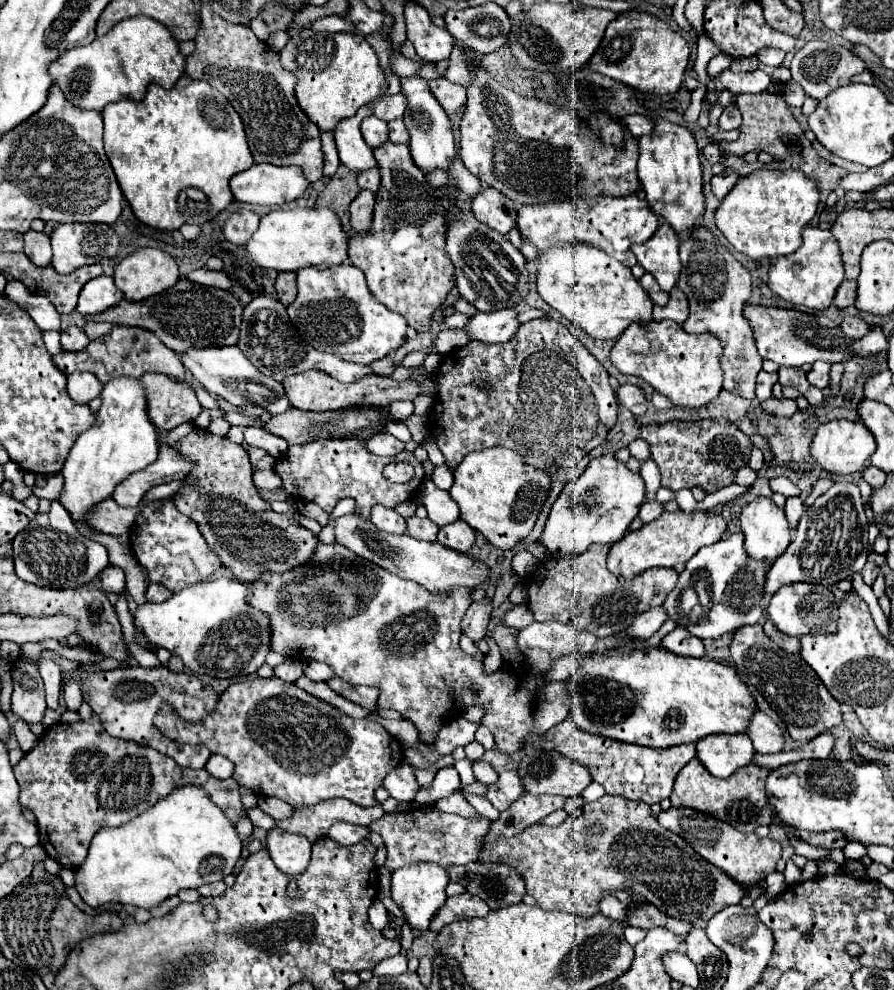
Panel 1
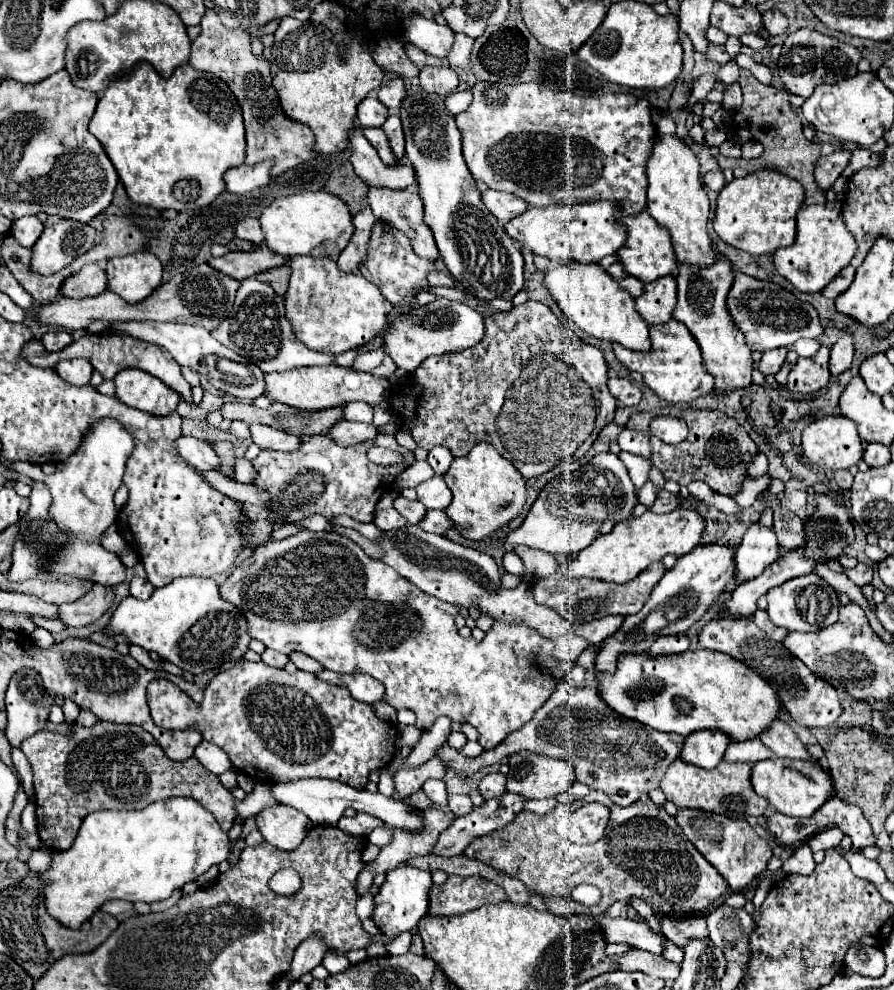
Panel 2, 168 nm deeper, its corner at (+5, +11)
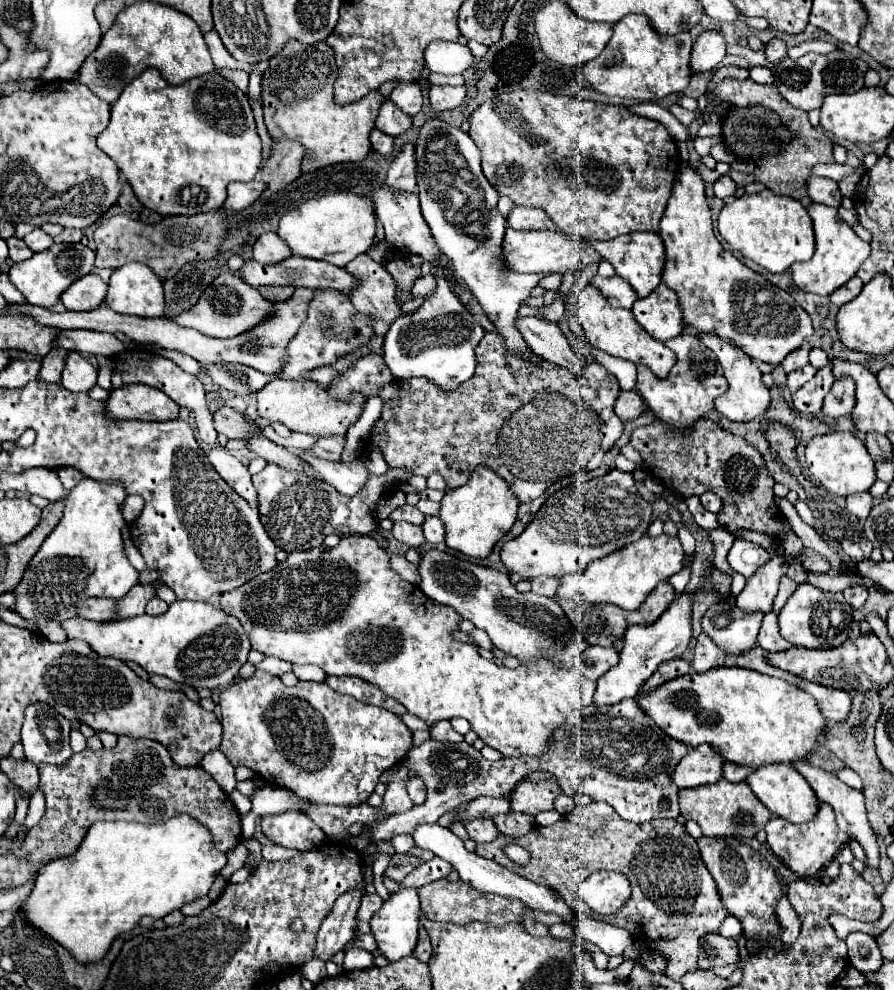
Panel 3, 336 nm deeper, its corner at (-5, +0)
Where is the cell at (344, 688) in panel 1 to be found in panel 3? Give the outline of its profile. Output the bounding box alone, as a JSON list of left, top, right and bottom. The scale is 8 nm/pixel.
[326,675,404,715]

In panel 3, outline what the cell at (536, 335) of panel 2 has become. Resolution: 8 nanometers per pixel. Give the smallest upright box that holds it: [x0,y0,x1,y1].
[366,331,624,503]

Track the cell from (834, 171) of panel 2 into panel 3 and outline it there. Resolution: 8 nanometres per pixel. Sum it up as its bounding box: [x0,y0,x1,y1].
[806,177,842,209]

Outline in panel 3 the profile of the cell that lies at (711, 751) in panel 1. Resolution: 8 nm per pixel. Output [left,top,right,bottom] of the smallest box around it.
[672,745,722,789]

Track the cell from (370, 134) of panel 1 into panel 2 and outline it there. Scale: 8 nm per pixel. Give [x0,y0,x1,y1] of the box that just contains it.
[356,96,388,128]

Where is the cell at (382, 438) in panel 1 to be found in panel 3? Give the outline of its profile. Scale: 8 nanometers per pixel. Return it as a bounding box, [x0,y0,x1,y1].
[308,435,344,461]

